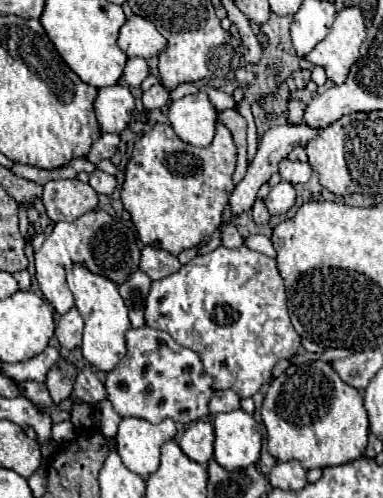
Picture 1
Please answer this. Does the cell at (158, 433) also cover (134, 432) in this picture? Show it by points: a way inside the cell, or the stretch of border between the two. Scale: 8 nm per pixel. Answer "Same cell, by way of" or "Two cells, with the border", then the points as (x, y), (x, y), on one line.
Same cell, by way of (137, 439)

